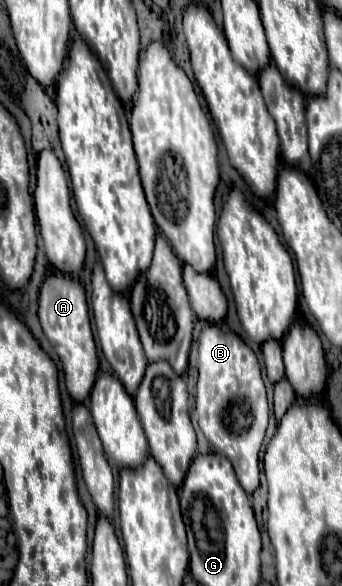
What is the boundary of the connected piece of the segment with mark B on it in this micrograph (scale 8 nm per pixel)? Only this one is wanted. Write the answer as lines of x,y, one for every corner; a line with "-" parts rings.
209,324
199,336
197,368
195,414
199,428
211,442
213,450
229,458
241,486
251,494
260,484
259,454
270,417
259,362
253,350
237,334

